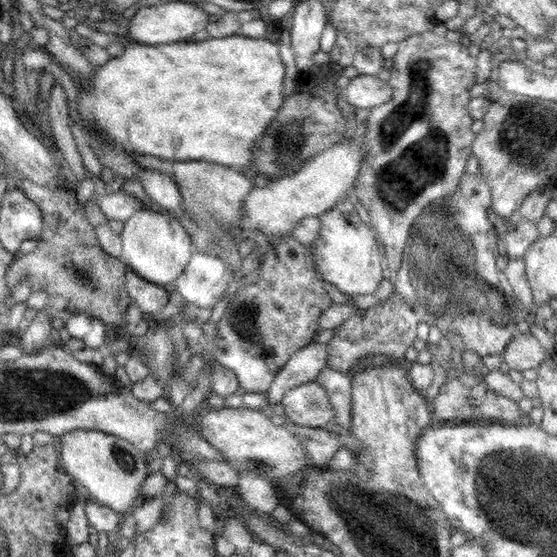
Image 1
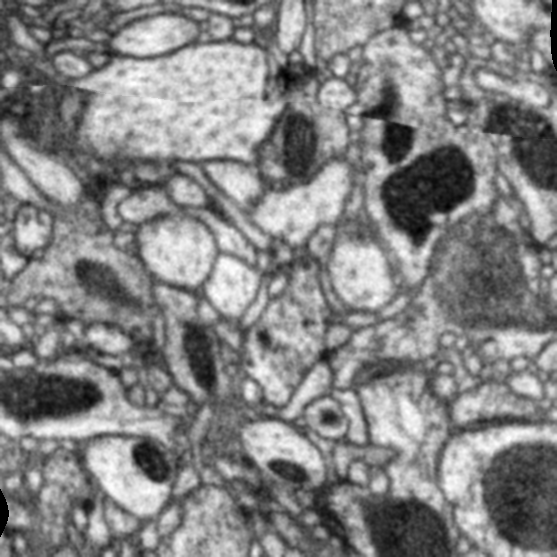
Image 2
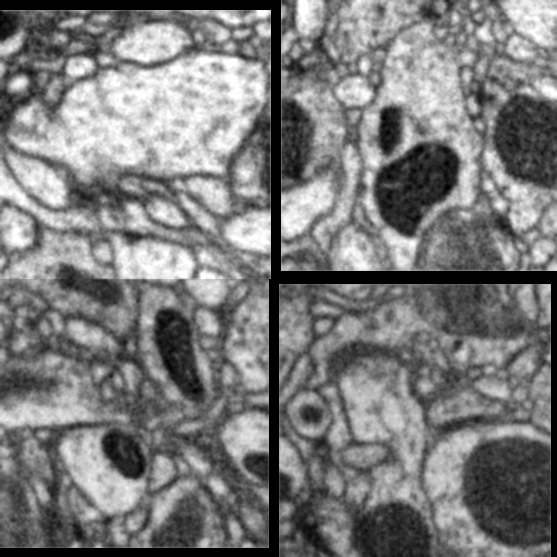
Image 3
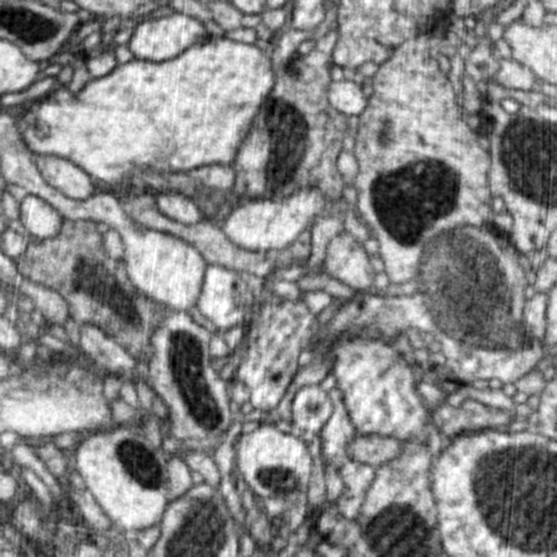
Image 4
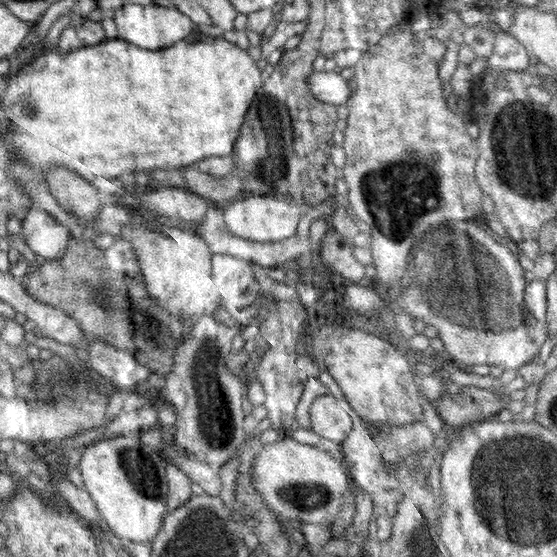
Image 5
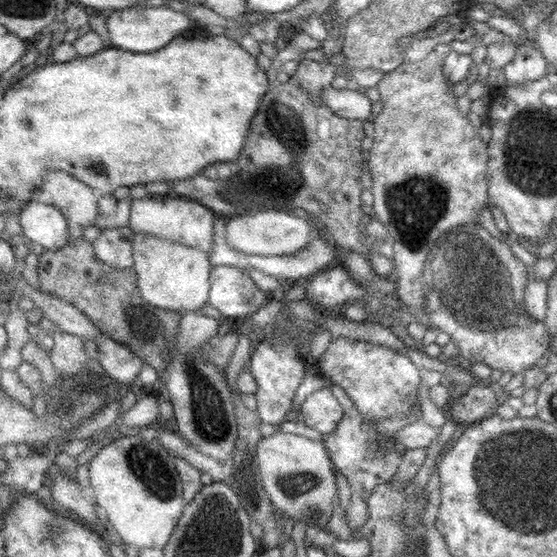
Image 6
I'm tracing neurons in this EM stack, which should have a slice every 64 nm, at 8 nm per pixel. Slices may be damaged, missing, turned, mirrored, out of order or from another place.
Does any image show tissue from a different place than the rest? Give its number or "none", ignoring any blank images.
none

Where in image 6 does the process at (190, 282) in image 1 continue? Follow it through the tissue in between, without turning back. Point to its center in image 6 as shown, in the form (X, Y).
(230, 290)

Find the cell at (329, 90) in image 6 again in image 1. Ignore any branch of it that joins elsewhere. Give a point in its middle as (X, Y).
(364, 92)

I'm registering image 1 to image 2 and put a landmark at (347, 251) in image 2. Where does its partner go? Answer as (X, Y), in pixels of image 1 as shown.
(340, 237)

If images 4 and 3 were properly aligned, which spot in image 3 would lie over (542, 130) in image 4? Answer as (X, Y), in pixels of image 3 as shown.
(541, 111)

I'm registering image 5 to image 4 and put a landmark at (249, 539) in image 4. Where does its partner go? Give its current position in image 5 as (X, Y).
(259, 556)

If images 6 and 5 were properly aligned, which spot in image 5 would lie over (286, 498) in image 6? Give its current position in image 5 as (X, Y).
(301, 511)

